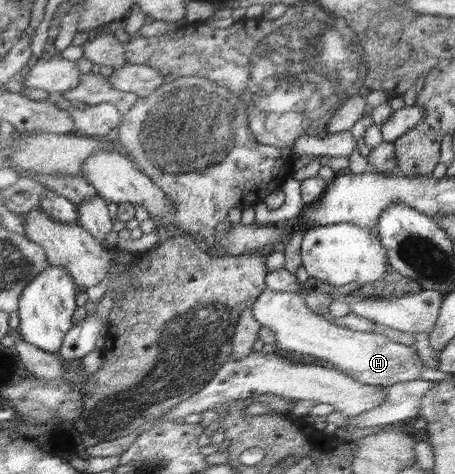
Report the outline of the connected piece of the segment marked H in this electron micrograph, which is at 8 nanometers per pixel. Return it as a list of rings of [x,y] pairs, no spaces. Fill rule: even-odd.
[[[266,288],[251,306],[251,310],[261,326],[273,330],[278,351],[310,354],[362,384],[388,389],[399,382],[422,379],[425,372],[414,347],[398,344],[381,334],[357,332],[336,325],[332,320],[311,310],[305,296],[299,293]]]

